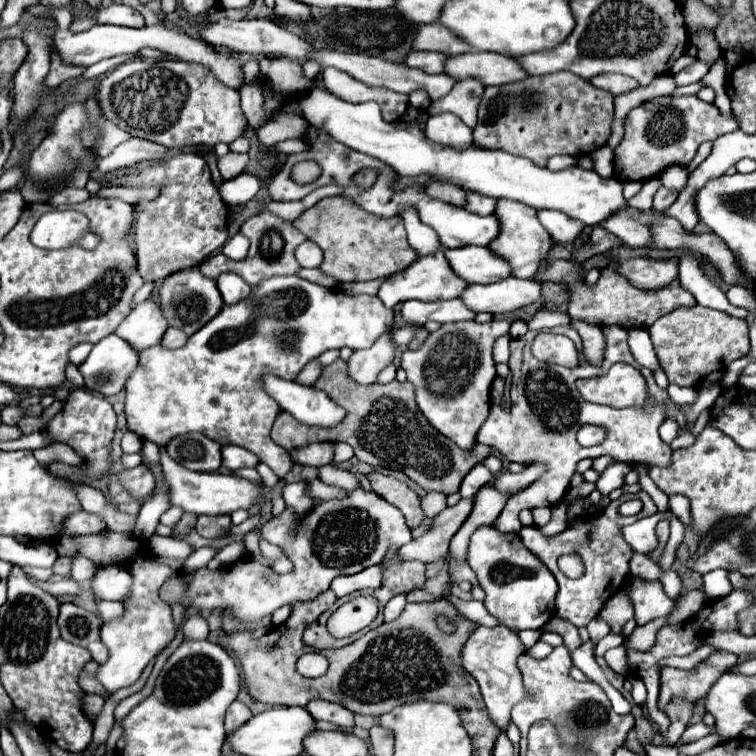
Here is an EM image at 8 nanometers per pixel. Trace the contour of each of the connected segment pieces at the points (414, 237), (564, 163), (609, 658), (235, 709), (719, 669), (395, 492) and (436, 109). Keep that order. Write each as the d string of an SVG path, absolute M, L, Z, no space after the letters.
M407 211L401 217L405 221L405 229L407 229L407 235L409 235L409 245L417 251L419 257L423 257L429 251L435 251L435 249L441 247L437 235L431 231L431 227L427 227L419 221L415 211Z
M557 155L557 157L551 157L549 159L549 163L547 163L547 167L551 169L551 171L563 171L563 169L569 169L569 167L573 167L573 165L577 165L577 157L571 157L571 155Z
M622 644L616 649L607 651L604 656L609 667L621 676L626 676L629 673L626 650L625 644Z
M233 701L225 715L227 733L231 733L231 731L235 731L235 727L241 727L243 723L247 723L247 719L251 719L251 711L247 709L247 705L241 701Z
M719 651L689 671L665 667L661 671L659 709L665 711L667 703L673 701L675 697L685 699L689 703L697 703L707 695L711 683L715 683L715 679L719 679L719 675L725 673L735 663L737 663L737 655Z
M377 471L369 473L367 479L379 497L393 503L403 513L407 527L413 530L422 524L425 513L421 509L421 499L413 489L409 489L399 479Z
M465 79L455 83L455 87L449 91L449 95L445 95L443 99L435 101L429 105L427 113L441 113L441 111L449 111L455 113L457 117L461 117L461 121L467 127L475 127L477 125L477 107L483 95L483 85L475 79Z

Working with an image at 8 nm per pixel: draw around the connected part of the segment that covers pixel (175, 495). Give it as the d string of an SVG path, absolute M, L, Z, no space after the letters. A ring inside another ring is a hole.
M161 451L161 467L163 477L169 489L169 501L173 507L181 507L185 513L195 515L223 515L233 513L235 509L251 509L261 501L261 487L255 483L249 483L243 477L237 475L221 475L221 473L197 473L189 471L183 465L175 463L167 451Z

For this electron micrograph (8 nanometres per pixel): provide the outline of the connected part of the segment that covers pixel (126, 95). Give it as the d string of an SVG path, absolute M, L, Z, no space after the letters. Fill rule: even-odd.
M135 59L123 63L111 73L107 73L99 83L99 103L103 115L113 121L123 131L133 137L143 137L155 143L161 143L169 149L183 149L187 145L215 145L231 143L241 137L245 129L245 117L239 107L239 93L225 87L205 65L185 63L185 61L153 61L153 59Z

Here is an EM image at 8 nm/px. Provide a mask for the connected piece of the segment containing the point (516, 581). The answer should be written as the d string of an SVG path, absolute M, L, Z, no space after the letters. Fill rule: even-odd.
M479 527L471 535L467 563L477 575L481 589L485 591L487 611L509 629L541 629L551 617L555 617L555 579L535 555L531 555L519 535L499 535L493 527Z

